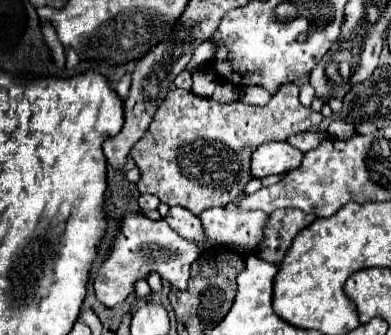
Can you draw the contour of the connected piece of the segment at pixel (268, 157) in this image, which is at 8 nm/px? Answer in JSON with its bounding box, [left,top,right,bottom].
[252,142,302,178]

